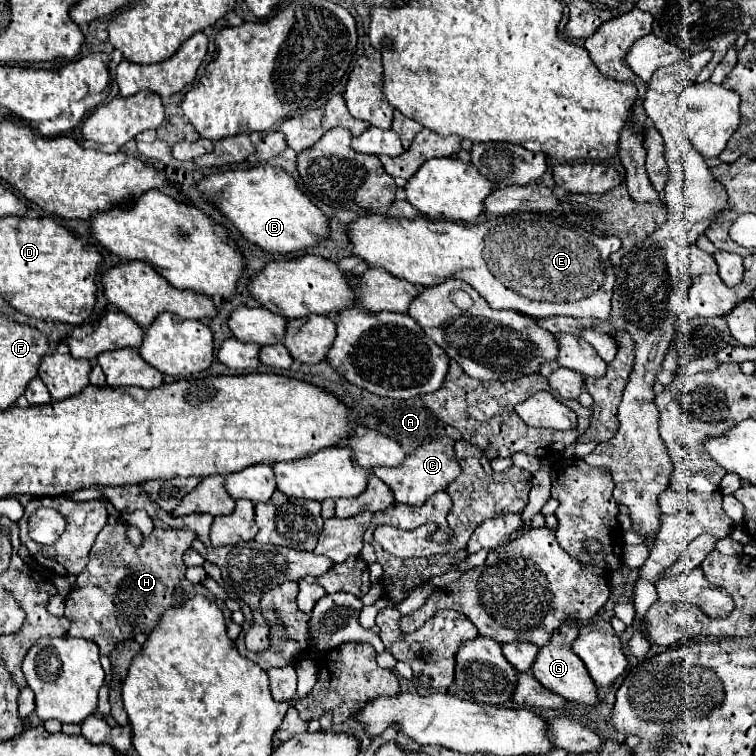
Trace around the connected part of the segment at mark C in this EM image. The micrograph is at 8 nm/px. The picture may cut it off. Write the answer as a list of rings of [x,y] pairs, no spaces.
[[[439,437],[435,441],[423,443],[415,449],[415,453],[407,455],[405,463],[399,467],[375,467],[373,473],[385,481],[389,485],[389,489],[395,495],[397,503],[405,503],[405,505],[423,505],[433,493],[437,491],[445,491],[447,485],[459,475],[459,463],[455,459],[455,451],[453,451],[453,439],[449,437]]]

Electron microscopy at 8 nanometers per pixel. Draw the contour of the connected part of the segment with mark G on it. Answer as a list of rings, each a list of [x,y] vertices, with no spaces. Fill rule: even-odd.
[[[565,619],[563,627],[559,627],[559,631],[555,631],[555,635],[551,635],[551,641],[539,649],[539,655],[537,655],[531,671],[533,671],[535,679],[539,683],[543,683],[543,687],[565,697],[567,701],[593,705],[593,703],[597,703],[597,687],[595,687],[595,683],[591,683],[591,677],[587,675],[583,661],[573,653],[573,641],[575,641],[577,633],[579,633],[579,625],[573,619]]]

